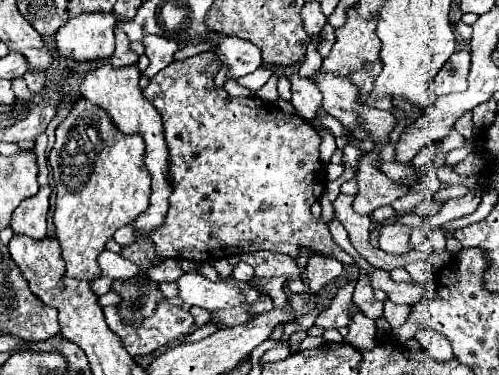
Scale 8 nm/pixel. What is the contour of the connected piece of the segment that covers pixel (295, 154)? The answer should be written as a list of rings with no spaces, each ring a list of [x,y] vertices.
[[[208,51],[208,53],[200,53],[200,55],[184,59],[184,61],[170,63],[166,69],[162,69],[158,75],[154,75],[150,85],[144,89],[144,97],[162,115],[164,139],[166,139],[166,147],[170,149],[170,183],[174,187],[174,191],[170,195],[170,209],[166,215],[166,223],[162,223],[162,227],[158,227],[158,231],[154,231],[154,235],[150,235],[150,241],[154,243],[154,249],[158,251],[158,255],[162,255],[162,259],[172,257],[172,259],[190,259],[190,261],[216,261],[216,259],[226,259],[230,255],[248,255],[248,253],[256,253],[256,251],[276,251],[276,253],[286,253],[286,255],[296,259],[300,249],[306,247],[316,255],[336,259],[344,265],[356,265],[356,261],[334,243],[334,239],[328,231],[328,225],[320,217],[316,219],[310,213],[312,203],[320,199],[320,195],[324,193],[324,185],[326,185],[326,169],[324,169],[324,163],[320,161],[320,151],[318,151],[318,147],[322,143],[320,133],[302,117],[284,113],[274,103],[262,101],[258,97],[234,97],[234,99],[230,99],[224,89],[214,85],[216,73],[218,73],[218,63],[214,63],[214,53]]]

